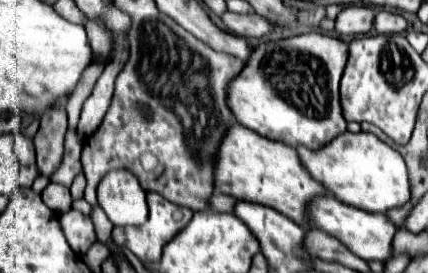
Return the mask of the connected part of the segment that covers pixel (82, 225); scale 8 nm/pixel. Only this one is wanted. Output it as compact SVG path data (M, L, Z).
M71 208L69 212L65 212L65 214L59 216L59 222L63 226L63 232L65 232L65 238L67 238L69 246L77 254L85 254L89 250L91 242L97 240L91 218L79 214L79 210Z

